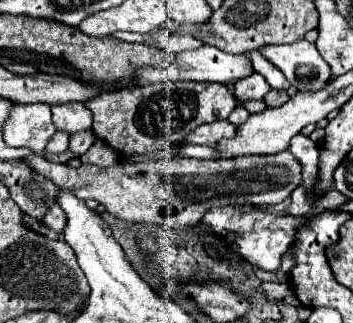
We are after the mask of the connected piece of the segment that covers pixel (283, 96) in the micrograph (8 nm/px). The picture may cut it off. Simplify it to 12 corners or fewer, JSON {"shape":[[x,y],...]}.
{"shape":[[271,89],[265,95],[267,107],[281,107],[289,101],[287,91]]}

